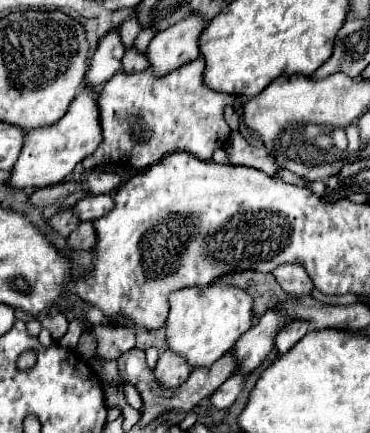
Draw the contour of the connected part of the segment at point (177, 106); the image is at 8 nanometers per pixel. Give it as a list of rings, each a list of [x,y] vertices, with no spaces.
[[[197,58],[165,78],[153,78],[153,70],[143,70],[137,74],[117,72],[111,80],[107,80],[97,98],[103,140],[101,140],[99,148],[81,162],[83,168],[87,168],[87,170],[97,168],[97,166],[103,166],[105,162],[107,164],[121,162],[121,164],[129,164],[133,168],[147,168],[173,152],[189,152],[189,154],[197,156],[199,160],[211,160],[213,152],[217,148],[223,148],[229,138],[231,130],[223,118],[223,108],[227,104],[233,104],[235,96],[213,92],[211,88],[207,88],[203,84],[203,68],[205,68],[203,58]]]

